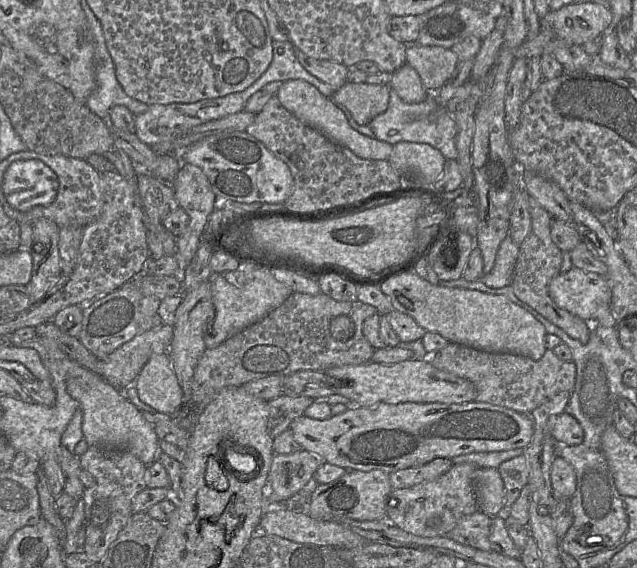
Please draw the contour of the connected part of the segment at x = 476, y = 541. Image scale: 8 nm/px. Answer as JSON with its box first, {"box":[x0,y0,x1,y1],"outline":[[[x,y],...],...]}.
{"box":[447,510,492,551],"outline":[[[478,510],[467,515],[447,536],[454,541],[482,551],[491,551],[489,536],[492,517]]]}

